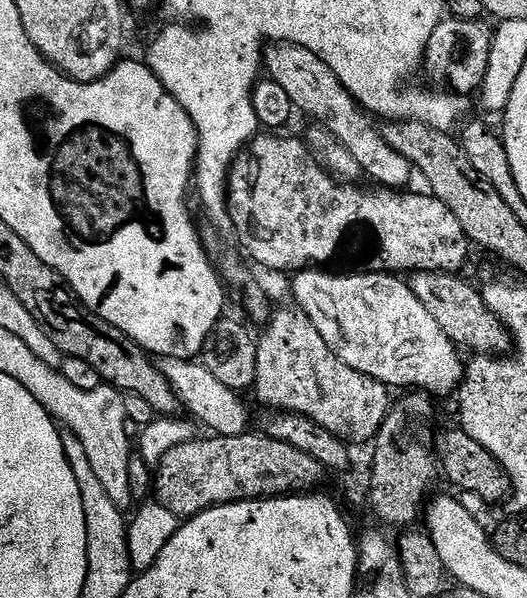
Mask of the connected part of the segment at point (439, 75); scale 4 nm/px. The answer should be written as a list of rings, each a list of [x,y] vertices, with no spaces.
[[[445,17],[431,34],[425,51],[423,75],[430,79],[432,86],[455,95],[472,96],[480,92],[486,75],[489,74],[489,56],[495,42],[494,32],[489,31],[484,18],[463,21]]]

